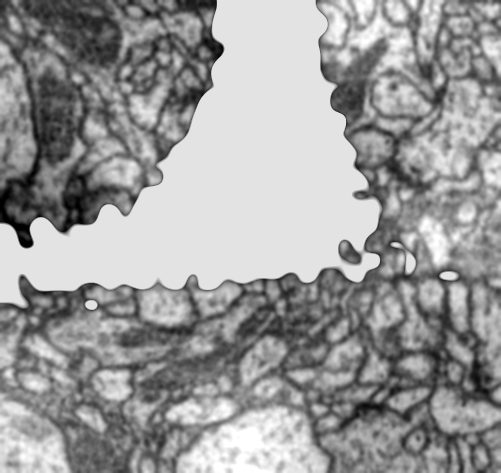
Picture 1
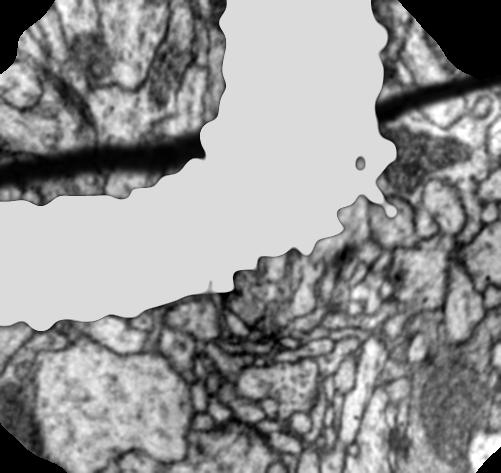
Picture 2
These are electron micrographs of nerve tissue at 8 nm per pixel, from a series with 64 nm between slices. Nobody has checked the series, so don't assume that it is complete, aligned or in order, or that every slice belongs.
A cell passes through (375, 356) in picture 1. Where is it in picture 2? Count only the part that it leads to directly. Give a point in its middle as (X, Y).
(270, 406)

